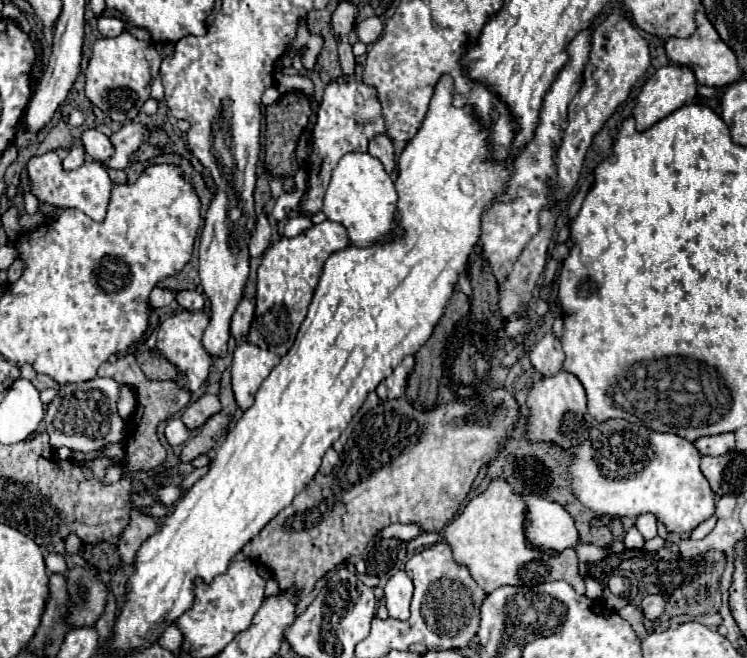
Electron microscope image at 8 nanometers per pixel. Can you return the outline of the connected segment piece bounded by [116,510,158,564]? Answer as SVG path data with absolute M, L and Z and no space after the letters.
M132 510L130 512L130 522L128 526L122 530L122 534L116 538L116 546L118 546L118 554L128 562L132 564L134 562L134 554L136 550L140 548L140 544L152 536L154 532L158 530L156 522L146 516L144 512L140 510Z

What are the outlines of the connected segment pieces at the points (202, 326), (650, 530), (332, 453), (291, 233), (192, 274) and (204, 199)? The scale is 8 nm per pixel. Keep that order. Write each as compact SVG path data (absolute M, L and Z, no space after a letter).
M182 310L182 312L176 312L174 316L166 318L160 326L158 326L158 342L156 342L156 350L168 358L178 370L178 384L192 390L192 392L198 392L200 386L206 382L208 374L210 374L210 366L212 366L212 358L210 354L206 352L204 344L202 344L202 334L204 330L208 328L208 316L204 312L188 312L188 310Z
M642 514L642 516L638 516L634 526L640 530L640 534L642 534L646 540L650 540L650 538L656 536L656 518L650 516L650 514Z
M330 448L330 450L324 454L324 458L322 458L320 474L330 474L330 472L332 472L332 468L336 466L336 462L338 462L338 454L336 454L336 450L334 450L334 448Z
M306 216L290 218L290 220L286 222L286 226L284 226L284 236L288 236L288 238L294 238L294 236L298 236L300 232L308 230L310 226L312 226L312 220L310 220L310 218L306 218Z
M195 244L192 260L184 266L182 272L170 276L170 278L164 278L158 282L160 288L166 288L166 290L174 290L174 292L180 292L180 290L196 290L196 286L200 284L200 276L198 276L198 246Z
M194 172L194 180L188 180L194 186L194 191L198 194L198 198L200 198L201 202L201 215L204 216L206 211L209 208L210 200L212 200L212 192L206 187L205 181L203 177L198 176L196 172Z

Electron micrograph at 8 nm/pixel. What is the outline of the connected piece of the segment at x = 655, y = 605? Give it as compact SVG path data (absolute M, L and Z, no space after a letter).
M650 594L642 600L642 612L650 622L658 620L664 614L664 606L666 606L666 602L660 594Z

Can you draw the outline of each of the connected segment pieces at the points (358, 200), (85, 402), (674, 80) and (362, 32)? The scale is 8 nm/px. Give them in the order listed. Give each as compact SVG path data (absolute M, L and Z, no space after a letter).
M352 152L346 154L332 172L322 212L328 220L338 222L346 228L352 246L368 248L404 236L404 230L396 222L396 202L398 194L394 190L394 182L386 174L382 164L378 164L378 160L374 160L374 156L370 154Z
M92 378L78 384L62 384L56 398L48 404L44 426L50 436L50 446L66 446L72 452L100 452L102 448L122 442L126 422L118 414L120 384L112 378Z
M664 66L660 68L650 80L646 80L646 84L642 86L636 104L632 108L632 118L636 120L636 128L638 132L648 130L650 126L654 126L656 122L660 122L662 118L666 118L668 114L672 114L674 110L678 110L684 104L690 104L696 96L696 78L692 74L690 68L680 68L680 66Z
M378 16L366 18L356 24L356 36L364 44L374 44L382 34L382 20Z

